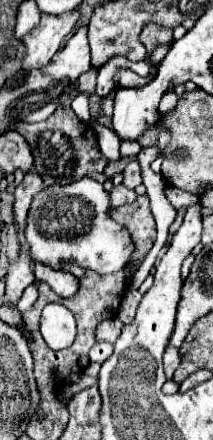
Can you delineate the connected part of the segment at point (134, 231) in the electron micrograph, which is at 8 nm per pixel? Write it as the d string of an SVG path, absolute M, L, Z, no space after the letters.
M144 195L144 197L138 197L132 205L112 209L110 217L116 219L120 225L124 225L136 243L136 253L130 265L136 261L142 261L152 249L154 239L156 239L156 223L148 207L148 197Z

